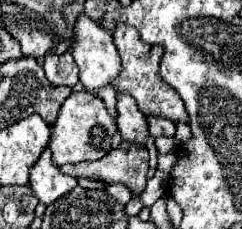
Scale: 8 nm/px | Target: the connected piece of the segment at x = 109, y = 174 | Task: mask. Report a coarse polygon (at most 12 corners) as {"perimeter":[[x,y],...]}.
{"perimeter":[[122,142],[100,160],[60,166],[74,178],[146,188],[148,150]]}

